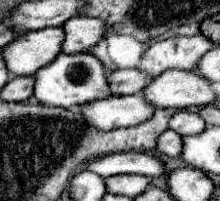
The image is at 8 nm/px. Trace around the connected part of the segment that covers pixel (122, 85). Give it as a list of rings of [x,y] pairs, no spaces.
[[[124,69],[124,71],[114,71],[108,75],[108,85],[112,95],[134,95],[140,93],[144,83],[148,83],[148,75],[136,69]]]

